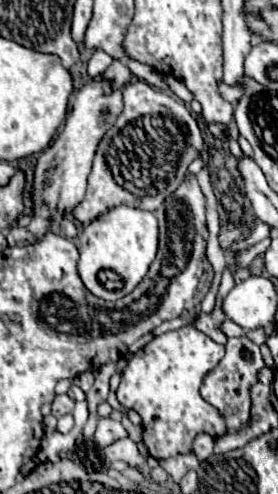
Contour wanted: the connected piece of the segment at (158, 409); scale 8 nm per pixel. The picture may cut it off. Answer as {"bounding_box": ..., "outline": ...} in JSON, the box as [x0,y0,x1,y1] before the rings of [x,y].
{"bounding_box":[117,326,227,460],"outline":[[[183,326],[179,330],[155,336],[147,346],[133,354],[127,368],[121,374],[117,388],[117,400],[135,410],[143,420],[143,444],[157,460],[165,460],[177,454],[189,454],[197,434],[209,434],[221,438],[227,434],[225,420],[215,406],[209,406],[199,394],[201,380],[221,358],[225,348],[215,344],[207,334],[195,326]]]}

